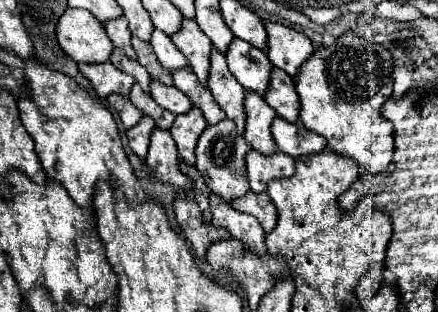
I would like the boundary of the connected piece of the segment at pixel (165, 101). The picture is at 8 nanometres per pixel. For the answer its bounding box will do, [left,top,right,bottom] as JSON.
[150,81,192,115]

